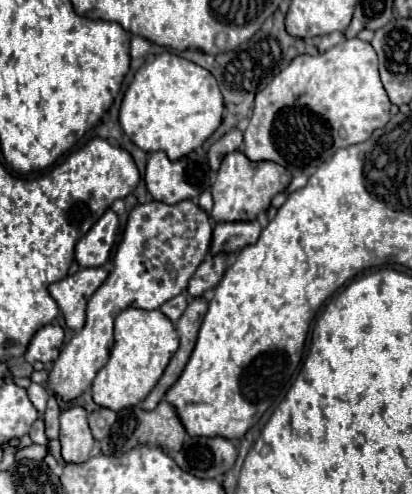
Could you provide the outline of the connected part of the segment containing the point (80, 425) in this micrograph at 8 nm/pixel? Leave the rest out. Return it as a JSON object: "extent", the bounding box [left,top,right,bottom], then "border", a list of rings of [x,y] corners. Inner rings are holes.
{"extent":[59,407,95,463],"border":[[[71,407],[61,413],[59,441],[65,463],[85,463],[91,457],[95,439],[89,431],[87,411],[83,407]]]}

